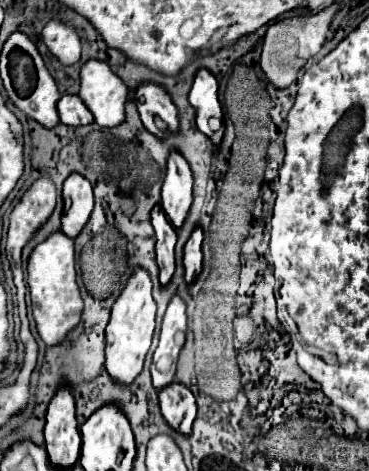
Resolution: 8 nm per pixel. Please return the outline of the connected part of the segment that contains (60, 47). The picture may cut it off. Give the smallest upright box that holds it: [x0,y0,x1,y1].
[43,18,81,66]

